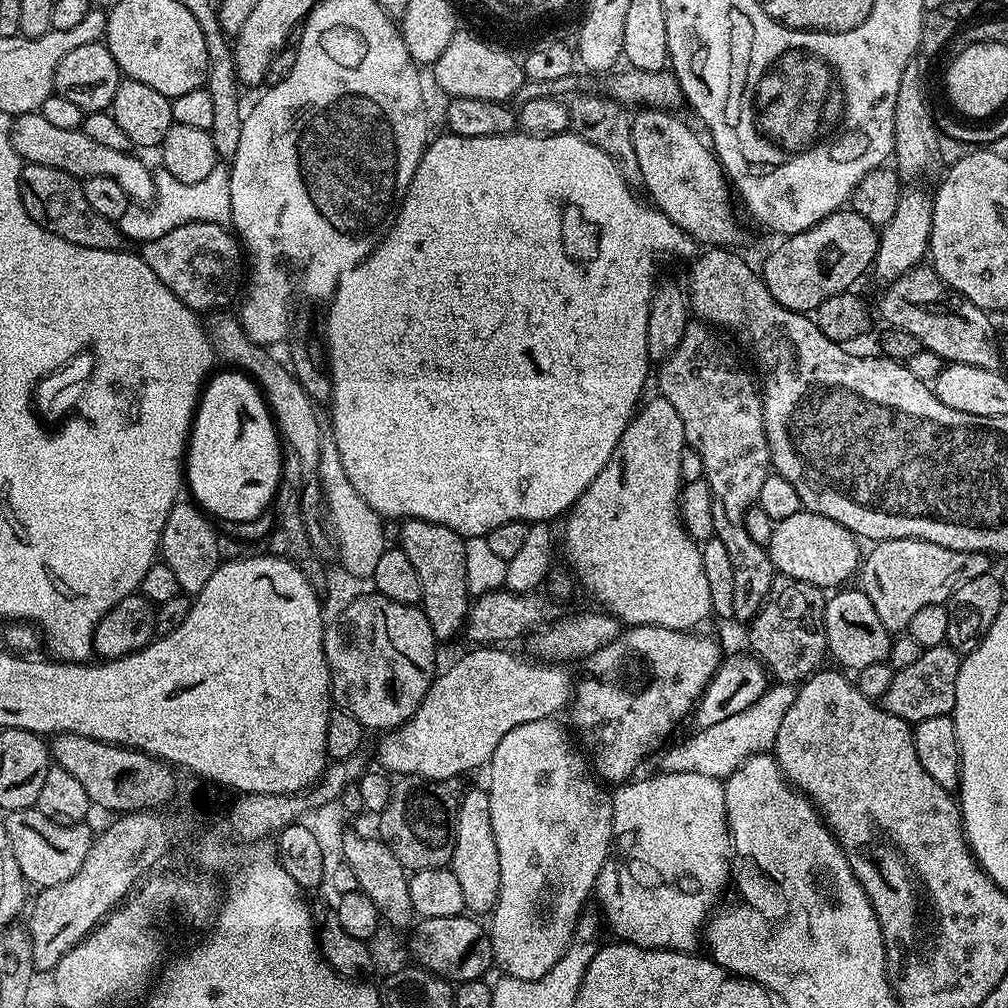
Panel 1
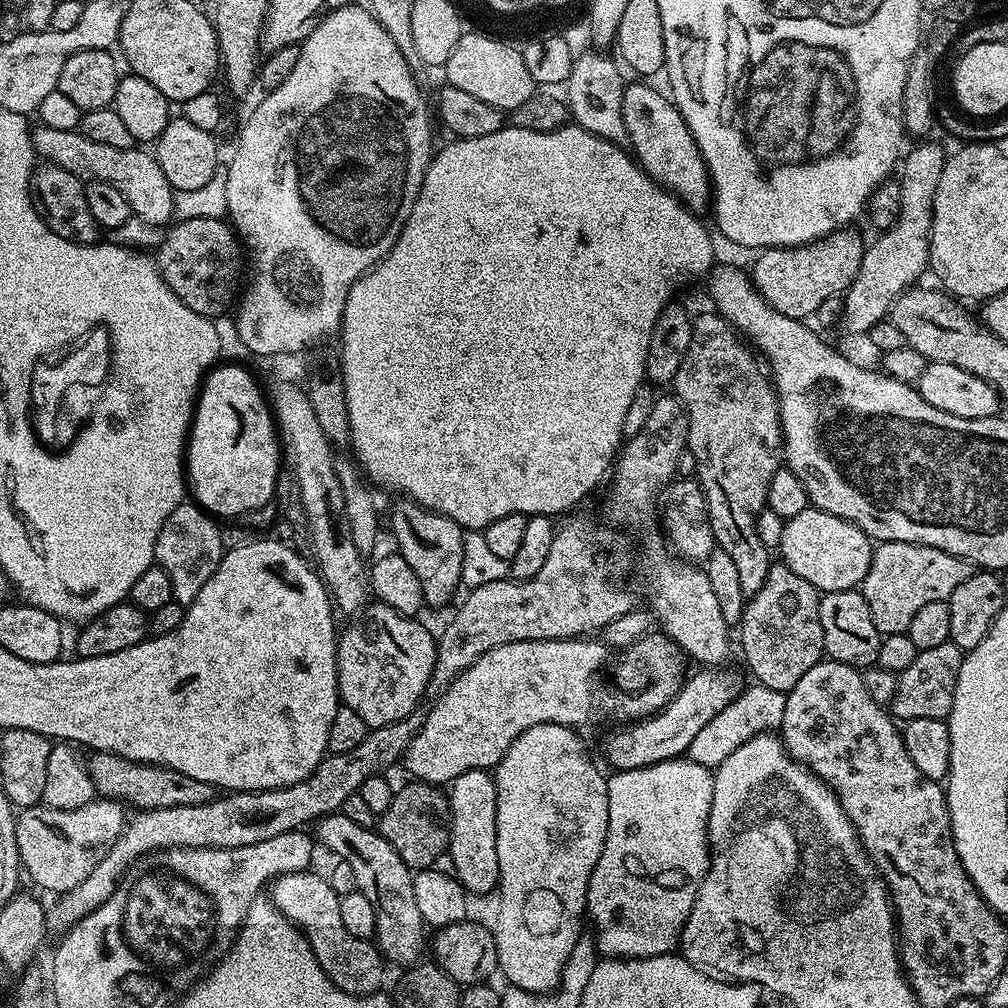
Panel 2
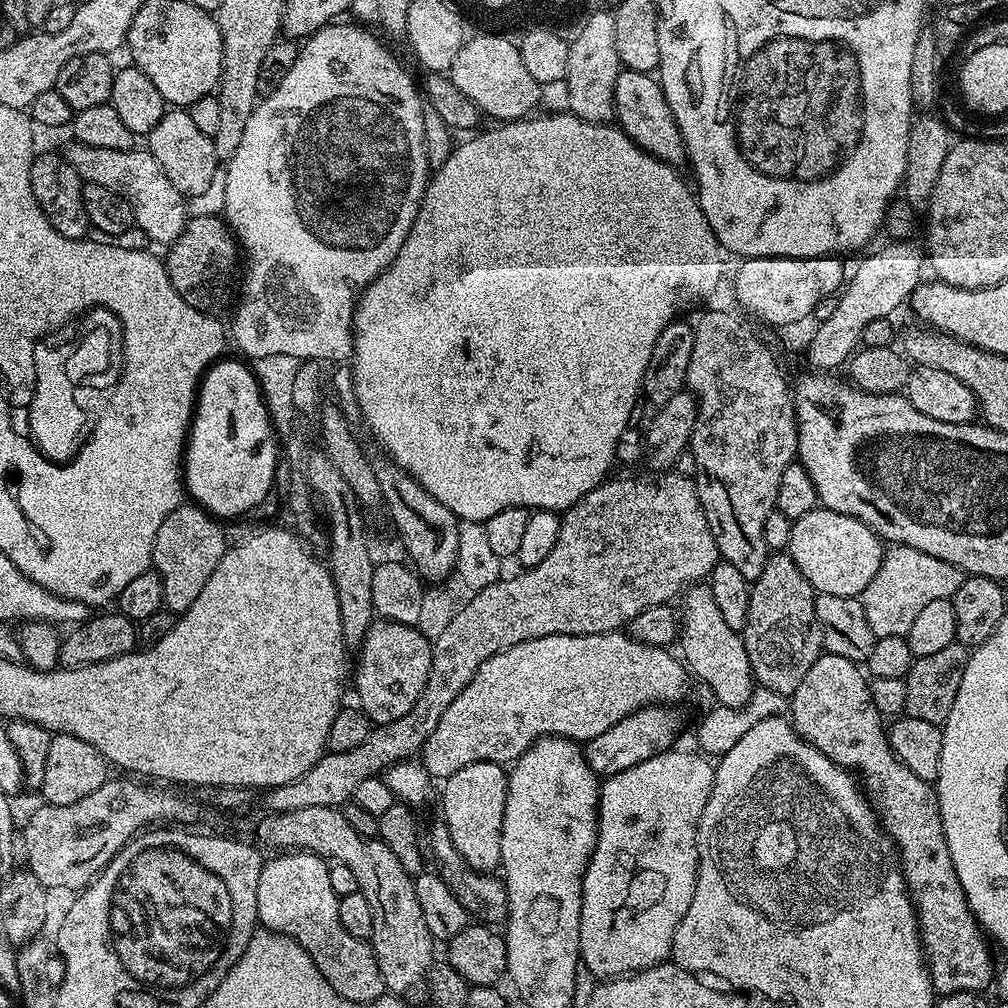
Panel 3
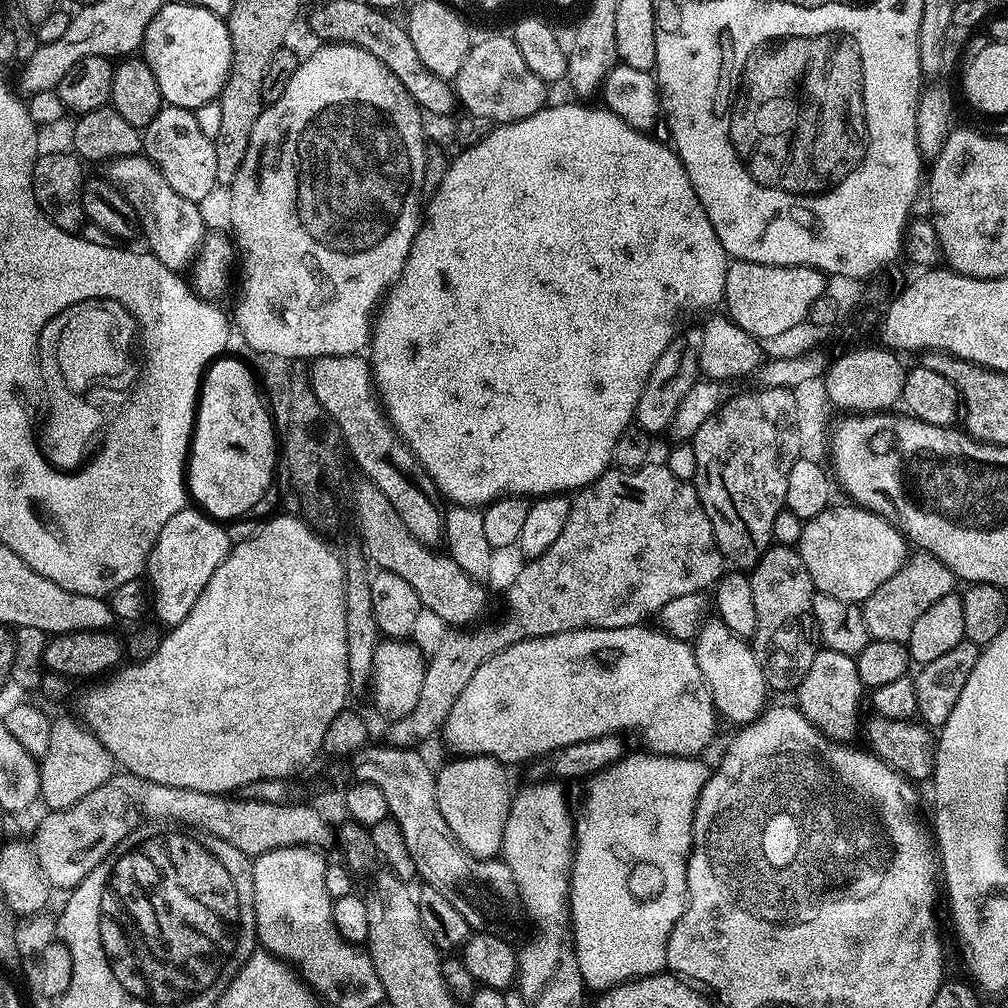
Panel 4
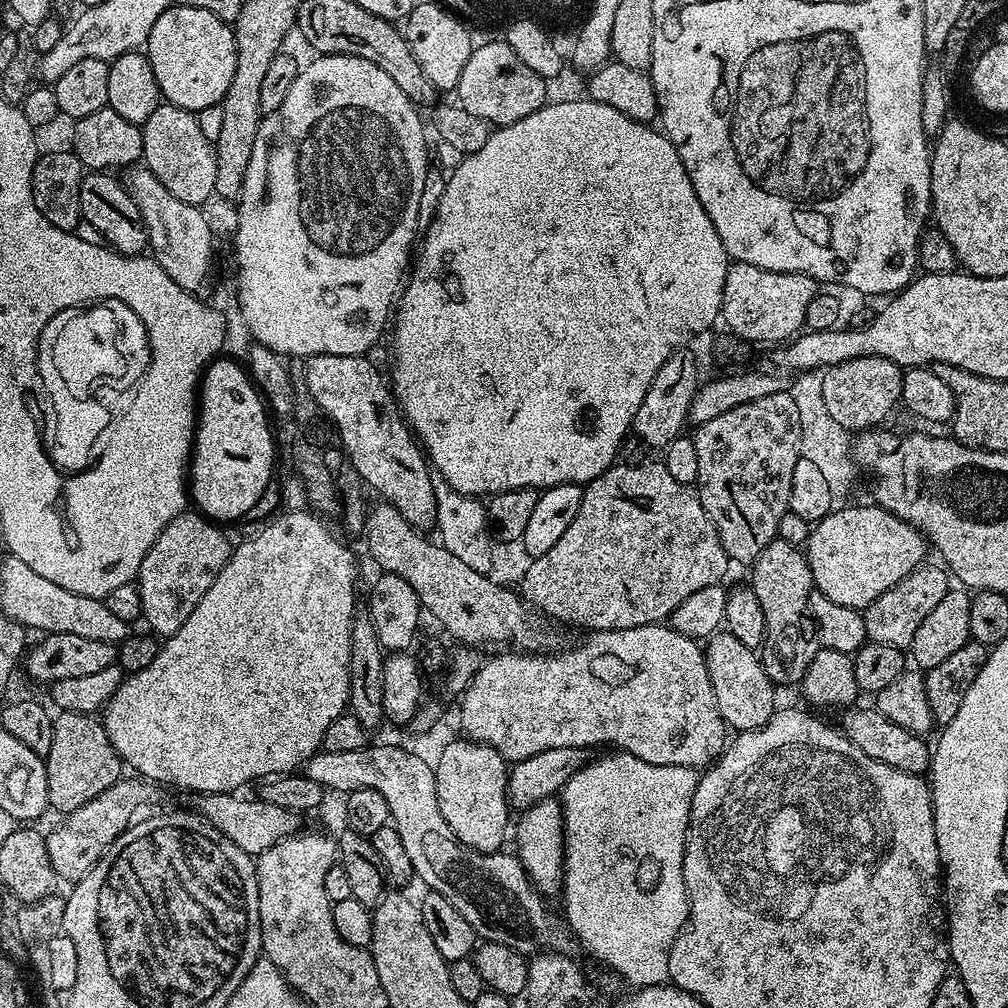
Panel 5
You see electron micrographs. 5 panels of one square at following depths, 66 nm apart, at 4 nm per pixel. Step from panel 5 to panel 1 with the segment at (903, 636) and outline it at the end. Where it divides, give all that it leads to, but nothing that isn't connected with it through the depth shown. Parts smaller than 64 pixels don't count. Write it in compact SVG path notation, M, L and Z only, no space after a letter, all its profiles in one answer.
M894 538L877 540L867 549L858 572L859 587L874 602L882 626L893 634L907 629L910 618L922 610L922 606L944 604L952 597L952 592L960 584L970 582L970 578L989 575L989 557L982 552L963 552L938 546L929 540L918 538Z

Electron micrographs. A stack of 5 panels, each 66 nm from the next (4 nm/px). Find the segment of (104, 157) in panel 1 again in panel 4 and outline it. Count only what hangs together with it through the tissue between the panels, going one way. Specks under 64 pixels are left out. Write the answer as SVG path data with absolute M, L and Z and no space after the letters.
M143 154L109 160L106 168L108 183L115 186L136 211L139 231L142 236L144 232L144 240L148 243L145 244L147 251L156 256L162 266L173 270L185 269L206 234L204 216L200 213L201 205L176 193L170 187L170 182L162 178L158 166L154 166L154 162Z

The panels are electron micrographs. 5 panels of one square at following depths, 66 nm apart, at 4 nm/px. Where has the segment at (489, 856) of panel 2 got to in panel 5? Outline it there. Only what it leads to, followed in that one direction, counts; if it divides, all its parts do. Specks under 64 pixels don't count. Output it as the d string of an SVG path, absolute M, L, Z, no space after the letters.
M467 738L452 740L435 770L436 793L438 794L438 810L442 810L442 818L446 818L446 826L454 830L454 834L467 848L479 852L498 852L505 847L504 835L509 835L510 820L508 824L508 773L509 761L498 754L498 750L486 747L485 744L475 743Z

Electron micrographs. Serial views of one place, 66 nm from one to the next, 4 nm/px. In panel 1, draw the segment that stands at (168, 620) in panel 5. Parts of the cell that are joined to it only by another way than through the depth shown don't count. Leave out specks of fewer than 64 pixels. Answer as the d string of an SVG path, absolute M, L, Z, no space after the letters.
M176 503L166 518L160 535L159 555L162 563L174 570L181 593L195 594L210 582L210 574L220 568L222 561L218 554L218 532L215 527L212 529L213 521L195 503L184 503Z

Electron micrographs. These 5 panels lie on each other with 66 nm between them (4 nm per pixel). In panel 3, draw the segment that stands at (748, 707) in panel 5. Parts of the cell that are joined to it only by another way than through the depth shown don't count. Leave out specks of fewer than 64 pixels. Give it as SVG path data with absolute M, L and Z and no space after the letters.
M707 586L687 589L683 600L684 612L682 608L678 644L679 647L684 647L682 656L691 675L708 684L709 690L716 695L717 705L726 708L742 707L752 697L754 687L752 667L746 654L743 635L726 626L726 621L718 610L718 602L714 602L714 594Z

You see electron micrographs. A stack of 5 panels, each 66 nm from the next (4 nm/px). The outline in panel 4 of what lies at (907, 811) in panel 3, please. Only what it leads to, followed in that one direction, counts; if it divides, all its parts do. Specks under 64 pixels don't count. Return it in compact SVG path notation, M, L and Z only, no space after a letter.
M829 648L817 651L814 662L810 662L810 670L806 670L806 678L802 678L794 693L800 713L833 742L851 741L848 739L860 724L860 699L863 696L865 699L866 689L858 678L855 659Z

